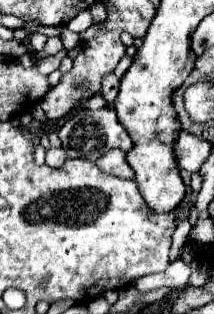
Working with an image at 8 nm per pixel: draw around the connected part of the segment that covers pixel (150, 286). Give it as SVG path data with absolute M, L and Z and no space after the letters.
M178 258L164 272L144 276L144 280L136 280L134 286L142 292L150 292L150 290L156 290L156 288L162 288L162 286L182 290L190 282L190 272L192 272L190 264L186 264L182 258Z

